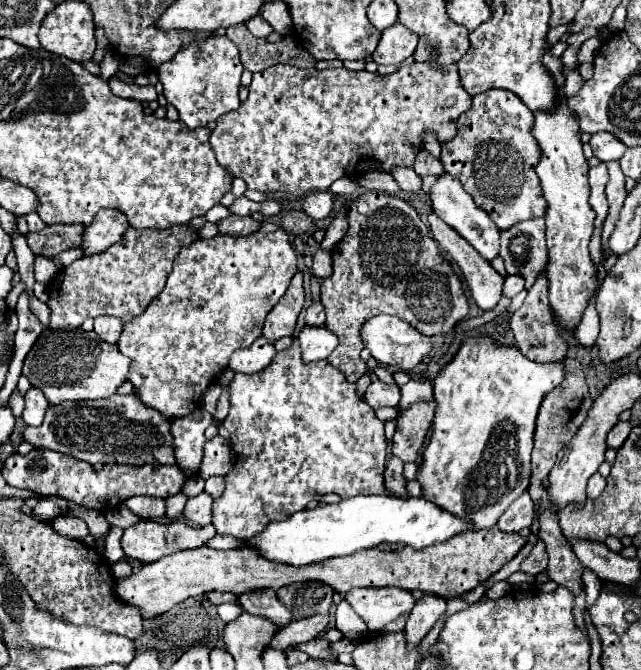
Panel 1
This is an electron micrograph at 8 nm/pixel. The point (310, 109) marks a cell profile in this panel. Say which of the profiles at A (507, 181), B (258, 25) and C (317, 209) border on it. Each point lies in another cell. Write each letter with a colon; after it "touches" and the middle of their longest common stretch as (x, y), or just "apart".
A: touches (456, 122)
B: apart
C: touches (312, 191)

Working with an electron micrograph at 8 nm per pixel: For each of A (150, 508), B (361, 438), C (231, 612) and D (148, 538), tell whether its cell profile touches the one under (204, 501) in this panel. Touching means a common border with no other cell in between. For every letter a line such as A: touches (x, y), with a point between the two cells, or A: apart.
A: apart
B: touches (211, 511)
C: apart
D: touches (195, 525)

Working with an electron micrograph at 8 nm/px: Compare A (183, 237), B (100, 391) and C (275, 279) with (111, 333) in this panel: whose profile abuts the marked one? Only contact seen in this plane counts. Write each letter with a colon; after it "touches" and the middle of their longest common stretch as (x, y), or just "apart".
A: touches (110, 315)
B: touches (103, 339)
C: touches (121, 332)

